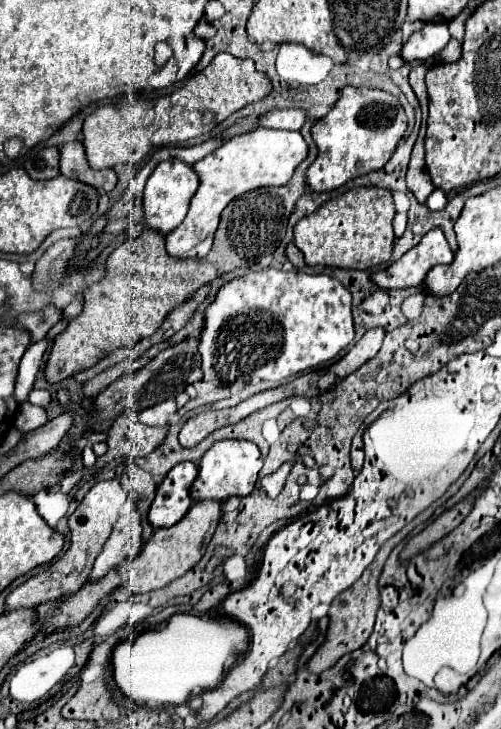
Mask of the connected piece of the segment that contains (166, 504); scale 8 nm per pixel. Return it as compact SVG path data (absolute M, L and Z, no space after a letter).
M191 461L179 463L167 473L165 481L157 487L155 501L149 509L149 523L155 529L171 527L185 517L185 513L193 503L189 489L197 473L199 473L197 465Z

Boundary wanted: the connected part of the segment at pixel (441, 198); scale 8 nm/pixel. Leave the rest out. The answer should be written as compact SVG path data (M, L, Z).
M435 189L435 191L431 193L431 197L427 199L427 207L429 207L429 209L433 209L433 211L443 209L445 205L447 205L447 195L445 195L445 191Z

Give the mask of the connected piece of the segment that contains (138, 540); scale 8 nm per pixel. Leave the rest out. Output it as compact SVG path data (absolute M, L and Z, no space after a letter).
M130 493L121 506L111 537L107 539L103 551L95 559L89 581L101 579L109 569L121 565L121 561L131 559L143 545L141 515L137 509L137 499Z

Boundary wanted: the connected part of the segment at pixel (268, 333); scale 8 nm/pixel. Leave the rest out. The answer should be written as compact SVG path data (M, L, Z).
M265 269L259 273L249 273L243 275L239 279L233 279L229 283L225 283L219 293L217 299L207 307L205 311L205 325L203 325L203 333L201 333L201 343L199 343L199 353L203 357L203 379L211 381L215 379L215 383L225 383L225 387L233 385L235 381L253 381L253 379L265 379L265 381L275 381L281 383L309 367L317 367L327 363L329 359L333 359L341 349L345 349L355 335L353 329L353 317L351 317L351 293L347 291L347 287L343 287L337 279L329 277L329 275L307 275L301 271L279 271L279 269Z

